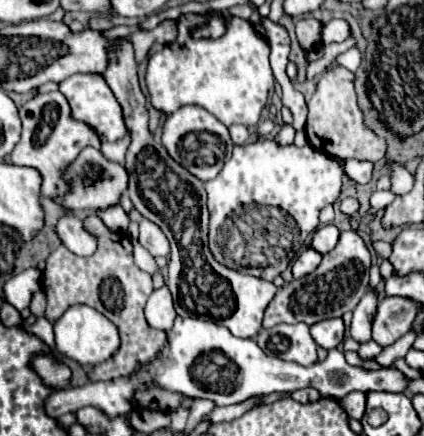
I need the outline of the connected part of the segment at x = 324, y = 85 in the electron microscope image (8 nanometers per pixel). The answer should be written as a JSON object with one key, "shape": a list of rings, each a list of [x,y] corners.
{"shape":[[[339,64],[321,76],[313,92],[313,98],[309,100],[309,116],[305,126],[307,140],[319,152],[325,152],[335,158],[357,158],[357,160],[377,162],[385,156],[387,142],[367,128],[363,110],[357,106],[353,80],[355,80],[355,74]]]}

